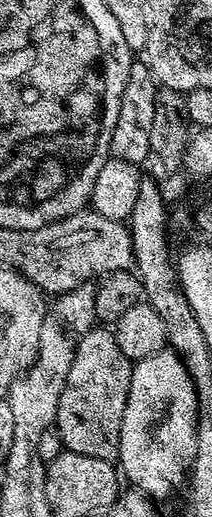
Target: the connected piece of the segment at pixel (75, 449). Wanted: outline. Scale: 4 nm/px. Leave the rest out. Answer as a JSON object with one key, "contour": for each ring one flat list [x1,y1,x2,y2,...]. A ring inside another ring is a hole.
{"contour":[[107,327,99,328,103,329,88,328,76,344,67,385,57,403,54,428,66,452,111,461,119,455,121,423,129,399,133,363,125,351,117,347,114,332]]}

